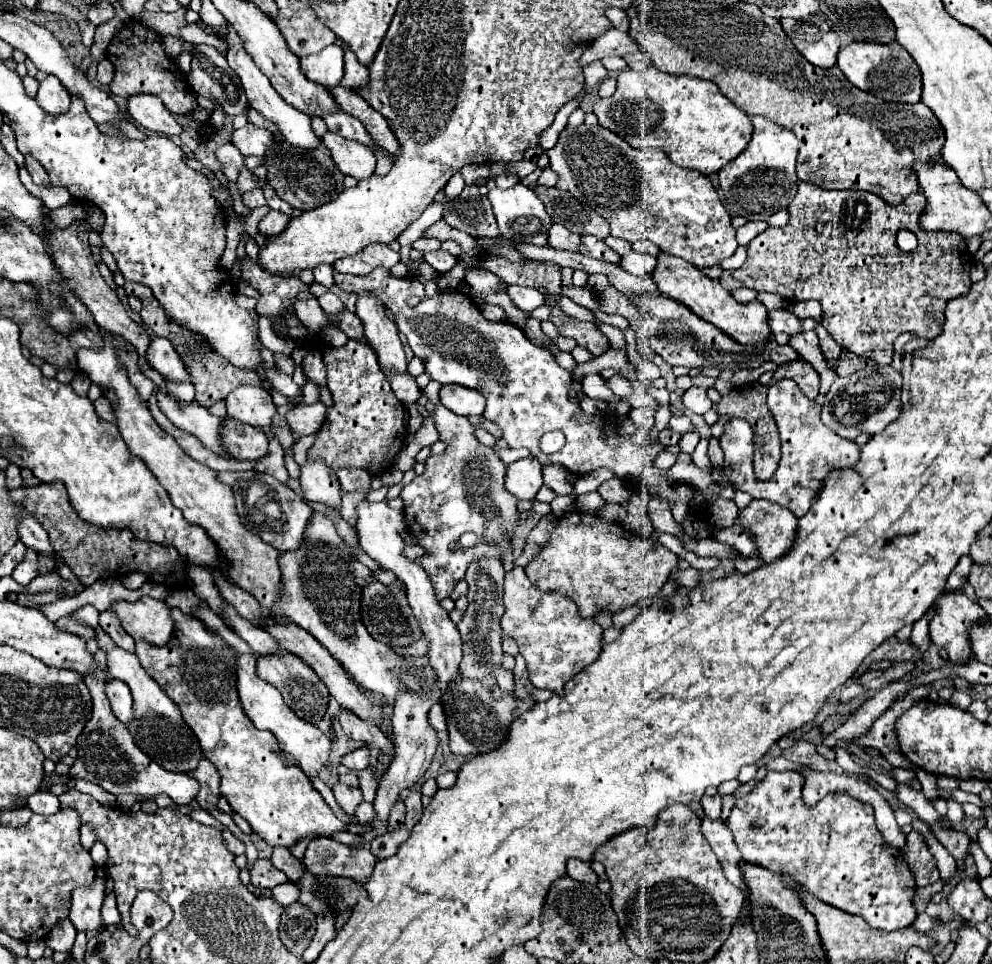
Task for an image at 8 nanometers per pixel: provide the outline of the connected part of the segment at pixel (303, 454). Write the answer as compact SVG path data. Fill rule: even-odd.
M303 436L301 440L297 440L297 442L293 444L293 458L295 458L295 462L297 462L299 466L303 466L303 464L307 462L307 448L309 448L307 436Z

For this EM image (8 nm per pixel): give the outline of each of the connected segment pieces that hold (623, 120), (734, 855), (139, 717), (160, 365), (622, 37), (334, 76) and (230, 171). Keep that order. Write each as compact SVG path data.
M651 64L645 70L623 70L617 76L617 92L611 98L599 98L595 102L593 112L599 118L599 124L603 128L609 128L611 132L617 132L617 136L625 138L631 146L637 148L661 148L671 156L675 164L681 164L685 168L701 170L703 174L719 172L725 164L735 160L751 142L753 124L749 116L739 110L731 100L727 100L715 82L691 78L691 76L673 76L665 74Z
M705 818L701 832L703 832L705 840L709 842L709 846L713 848L717 860L721 862L727 880L731 884L737 884L737 888L741 888L743 892L747 892L743 876L741 876L741 866L739 866L743 860L741 860L741 854L737 852L737 846L735 846L735 840L733 840L729 828L721 820Z
M83 606L79 610L75 610L71 614L71 618L79 624L91 626L95 628L95 638L99 644L99 650L105 650L107 654L107 664L109 664L109 674L123 680L133 694L133 720L127 724L127 730L131 732L135 744L151 758L155 760L161 768L169 770L169 772L189 772L193 770L199 760L203 758L201 754L201 746L195 738L195 734L187 728L183 716L179 714L179 708L175 706L175 702L163 692L163 688L145 672L145 668L141 666L141 662L137 660L135 654L125 652L123 648L119 648L117 644L113 644L113 640L109 640L109 634L101 630L101 626L97 624L99 612L93 606Z
M155 336L147 348L145 358L149 360L149 366L153 370L159 370L169 380L179 380L179 382L191 382L189 370L185 364L181 364L181 358L177 356L175 348L169 344L169 340Z
M611 28L601 38L597 38L591 44L591 48L583 54L581 66L587 66L595 60L603 60L605 56L625 56L625 54L633 54L637 50L639 50L637 40L633 40L627 32Z
M331 44L329 48L323 48L319 54L303 56L301 72L309 80L325 88L337 86L343 78L343 48L337 44Z
M225 144L225 146L217 148L215 154L217 154L217 158L219 158L221 166L223 166L225 176L231 182L235 182L237 176L239 176L239 170L243 168L243 154L233 144Z

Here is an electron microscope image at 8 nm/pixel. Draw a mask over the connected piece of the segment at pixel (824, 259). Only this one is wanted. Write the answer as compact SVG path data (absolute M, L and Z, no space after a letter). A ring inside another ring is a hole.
M801 182L801 184L799 184L799 192L797 192L797 196L793 198L793 202L791 202L791 206L789 206L791 218L789 218L787 226L783 226L783 228L767 228L767 230L761 232L757 238L753 238L753 240L747 244L747 260L745 260L745 264L743 264L741 268L737 268L737 270L723 270L719 282L721 282L721 286L727 288L727 290L735 290L735 288L745 286L745 288L751 288L751 290L757 290L757 292L759 292L759 290L777 292L777 294L781 294L781 296L783 296L785 300L789 300L789 302L799 302L799 300L811 300L811 298L815 298L815 300L819 300L821 306L823 306L823 320L821 320L821 324L825 326L825 330L827 330L843 348L847 348L849 352L853 352L853 354L857 354L857 356L861 356L861 358L869 358L869 360L877 362L879 366L889 366L891 360L893 360L893 352L895 352L895 350L893 350L893 344L895 344L895 338L897 338L899 334L911 332L911 334L915 334L917 338L931 340L933 336L937 336L937 332L941 332L941 320L943 320L943 310L945 310L947 300L951 300L953 296L961 296L961 294L965 294L965 292L971 288L969 270L971 270L973 258L971 258L969 250L967 250L965 238L957 232L939 232L939 230L937 230L937 232L925 232L925 230L921 228L921 224L919 224L919 218L921 218L925 206L927 206L927 200L925 200L925 196L923 196L921 192L915 192L913 196L907 196L907 200L901 202L899 206L889 206L889 204L885 204L879 196L873 196L871 192L857 192L857 190L841 190L841 192L835 192L835 190L823 190L823 188L819 188L819 186L815 186L815 184L809 184L809 182ZM901 228L911 230L911 232L917 234L917 238L919 238L919 246L917 246L913 252L909 252L909 254L905 254L905 252L899 250L899 246L897 246L897 232L899 232ZM863 324L867 324L867 326L871 326L871 328L875 330L873 336L863 336L863 334L859 332L859 326L863 326Z

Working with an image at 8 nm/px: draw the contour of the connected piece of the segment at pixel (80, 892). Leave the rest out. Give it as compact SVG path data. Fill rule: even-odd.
M95 878L93 888L77 888L71 900L69 920L79 932L99 930L103 926L101 920L101 904L105 898L105 882L103 878Z

